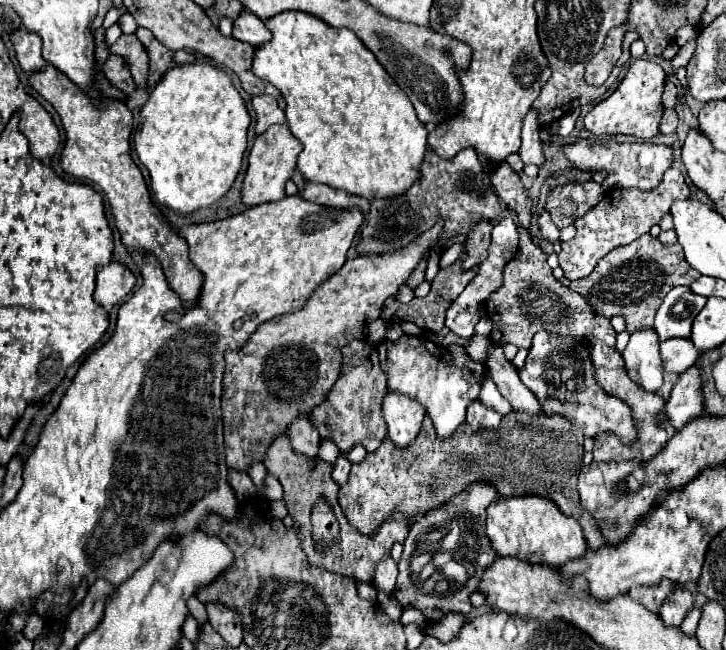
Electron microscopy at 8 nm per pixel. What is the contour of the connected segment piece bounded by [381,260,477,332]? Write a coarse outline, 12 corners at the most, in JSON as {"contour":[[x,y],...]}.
{"contour":[[459,260],[437,272],[431,292],[401,304],[389,298],[383,316],[439,332],[449,304],[471,282]]}

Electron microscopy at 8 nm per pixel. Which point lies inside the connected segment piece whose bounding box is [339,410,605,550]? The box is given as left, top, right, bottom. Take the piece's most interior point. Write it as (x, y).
(527, 453)

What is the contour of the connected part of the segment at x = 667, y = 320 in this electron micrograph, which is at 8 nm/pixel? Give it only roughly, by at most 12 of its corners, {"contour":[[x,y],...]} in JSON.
{"contour":[[687,286],[667,292],[653,322],[659,340],[689,338],[707,304]]}

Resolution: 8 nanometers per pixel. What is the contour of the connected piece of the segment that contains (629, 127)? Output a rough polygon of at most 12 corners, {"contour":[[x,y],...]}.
{"contour":[[633,60],[583,118],[595,136],[659,134],[665,72]]}

